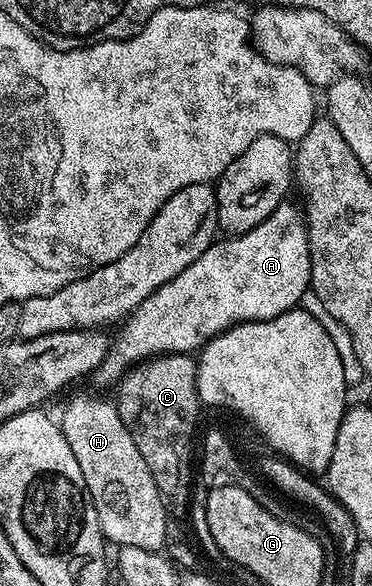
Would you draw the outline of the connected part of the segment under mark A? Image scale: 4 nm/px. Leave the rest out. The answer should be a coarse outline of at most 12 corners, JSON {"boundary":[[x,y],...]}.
{"boundary":[[292,201],[222,238],[120,324],[95,370],[200,352],[310,290]]}

